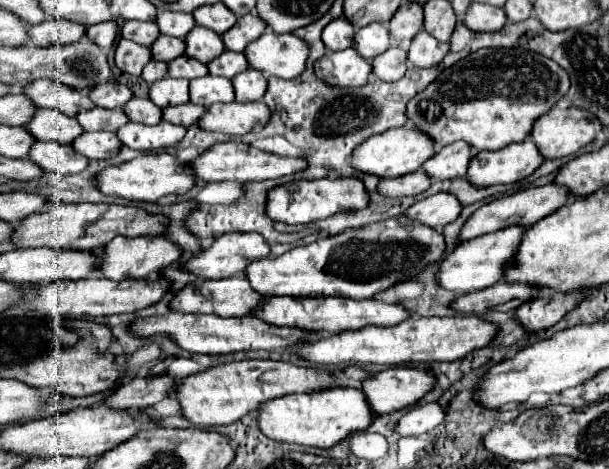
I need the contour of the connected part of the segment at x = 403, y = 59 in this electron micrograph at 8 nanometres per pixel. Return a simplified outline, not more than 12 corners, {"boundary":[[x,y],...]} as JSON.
{"boundary":[[391,46],[371,62],[379,80],[395,82],[407,70],[407,52]]}

